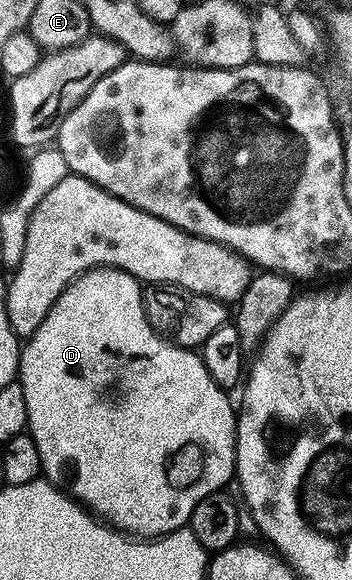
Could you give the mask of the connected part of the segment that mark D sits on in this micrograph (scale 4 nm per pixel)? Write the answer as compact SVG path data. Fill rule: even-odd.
M94 267L90 271L83 271L76 277L76 280L68 286L58 297L58 301L54 301L52 308L46 313L46 317L42 321L42 325L38 325L38 329L34 334L27 336L26 342L23 344L20 352L20 369L18 372L18 382L22 385L22 393L26 393L26 413L28 414L27 434L32 436L34 445L38 445L38 457L40 458L40 470L43 478L48 482L69 492L77 503L84 504L97 519L103 521L107 526L129 536L129 537L159 537L168 535L172 531L176 531L179 527L188 526L188 518L194 513L194 505L198 505L198 501L202 501L202 497L210 497L216 491L224 491L227 483L233 482L236 473L236 416L238 414L234 403L228 400L229 392L223 387L217 387L216 383L210 377L210 373L206 369L203 359L195 350L179 347L173 343L168 343L157 333L156 328L148 324L148 312L146 310L146 295L143 295L142 284L139 279L135 279L130 273L126 273L117 267Z

